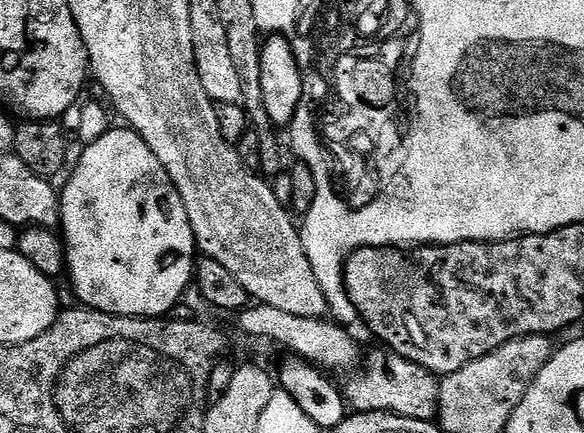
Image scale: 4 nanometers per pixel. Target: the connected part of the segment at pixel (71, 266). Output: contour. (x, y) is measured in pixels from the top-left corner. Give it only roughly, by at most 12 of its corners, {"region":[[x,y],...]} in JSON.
{"region":[[137,131],[60,195],[85,308],[159,319],[194,283],[186,205]]}

